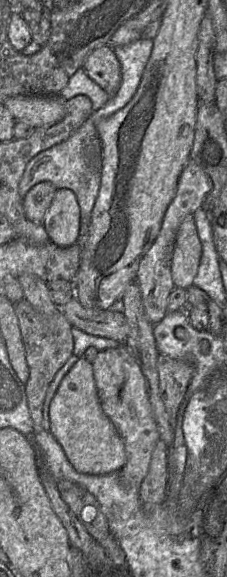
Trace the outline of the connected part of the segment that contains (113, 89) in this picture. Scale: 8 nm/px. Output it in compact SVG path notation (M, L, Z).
M106 45L95 49L82 68L109 95L117 93L121 85L121 66L113 47Z

